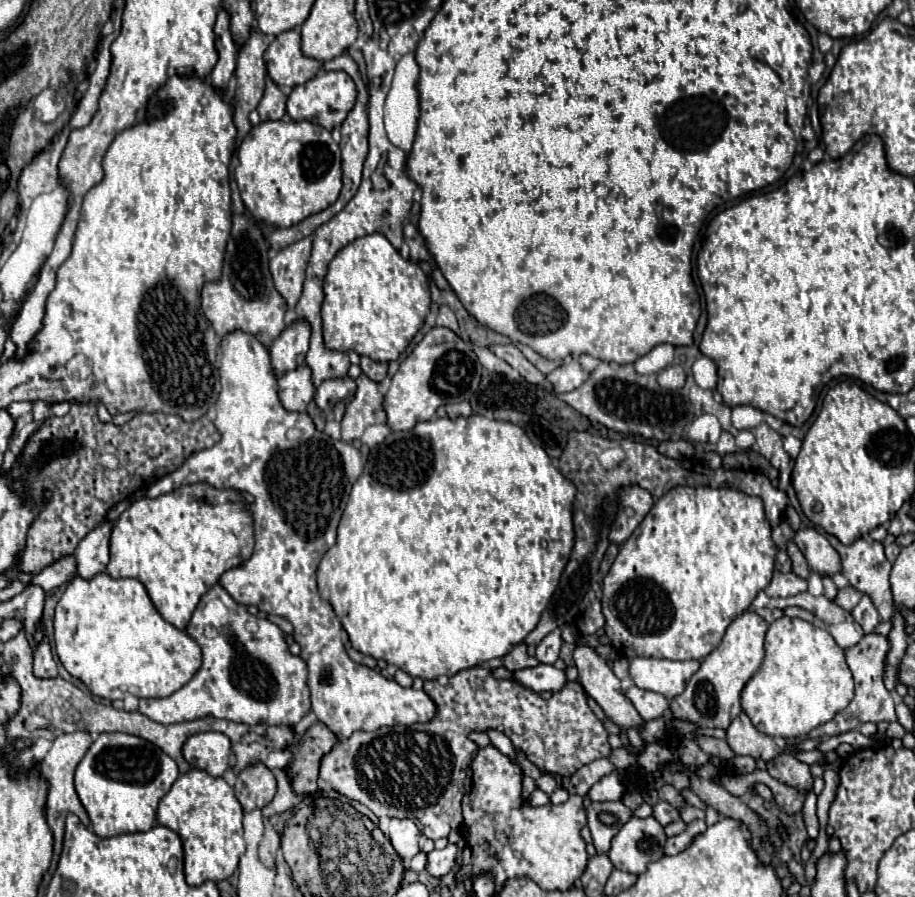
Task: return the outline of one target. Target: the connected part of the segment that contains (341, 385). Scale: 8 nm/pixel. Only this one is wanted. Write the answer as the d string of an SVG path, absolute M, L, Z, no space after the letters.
M348 375L340 379L326 379L322 381L320 387L316 387L314 401L324 413L328 413L336 407L336 403L348 401L350 397L354 397L354 389L356 389L356 381Z

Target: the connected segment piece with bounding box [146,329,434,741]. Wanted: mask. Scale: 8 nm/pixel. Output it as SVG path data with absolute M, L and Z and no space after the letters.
M240 329L230 331L220 341L220 383L222 391L216 401L216 429L222 439L198 453L192 453L182 467L166 477L154 481L146 495L158 497L168 493L168 483L172 485L190 485L190 483L208 483L224 485L224 489L246 491L254 497L250 511L254 515L256 547L252 559L244 565L226 571L220 577L220 585L242 605L256 605L260 611L280 615L288 619L294 627L294 641L300 645L300 657L308 665L308 687L312 693L312 711L318 721L336 733L340 741L346 741L354 731L376 731L384 725L412 725L418 721L430 721L434 717L434 703L422 689L406 689L396 681L382 677L378 671L354 663L342 643L342 625L330 605L320 599L316 589L316 569L324 553L336 543L336 529L350 497L352 483L362 475L362 455L360 451L346 441L336 441L326 433L316 431L312 419L306 413L286 413L278 401L276 377L270 367L268 349L252 335Z

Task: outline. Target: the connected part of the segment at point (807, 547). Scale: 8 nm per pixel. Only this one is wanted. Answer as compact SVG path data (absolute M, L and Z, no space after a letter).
M814 527L798 529L794 533L794 543L804 553L812 571L816 571L820 575L832 575L832 573L840 571L838 553L828 543L828 539L824 535L820 535Z

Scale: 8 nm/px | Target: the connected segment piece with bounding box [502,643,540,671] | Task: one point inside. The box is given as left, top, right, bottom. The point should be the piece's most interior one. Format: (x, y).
(517, 659)

